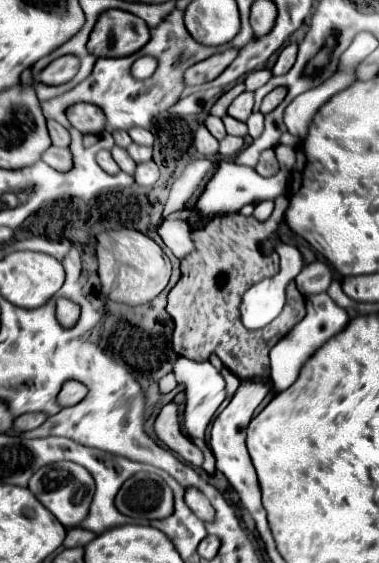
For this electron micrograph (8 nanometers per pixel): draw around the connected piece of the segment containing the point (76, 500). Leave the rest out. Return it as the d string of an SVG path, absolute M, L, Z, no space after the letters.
M59 461L53 465L41 467L29 479L29 491L39 499L39 503L45 509L49 509L59 519L63 527L77 527L89 513L89 505L95 493L95 483L85 467L71 463L71 461Z

